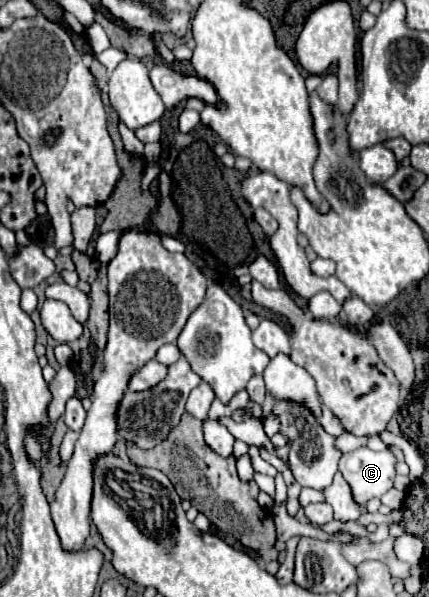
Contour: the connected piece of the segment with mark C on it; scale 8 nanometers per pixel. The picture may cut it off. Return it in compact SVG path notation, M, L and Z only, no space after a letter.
M361 446L341 456L339 470L351 486L355 502L365 506L371 498L381 498L393 486L395 462L397 456L393 450L375 452Z

